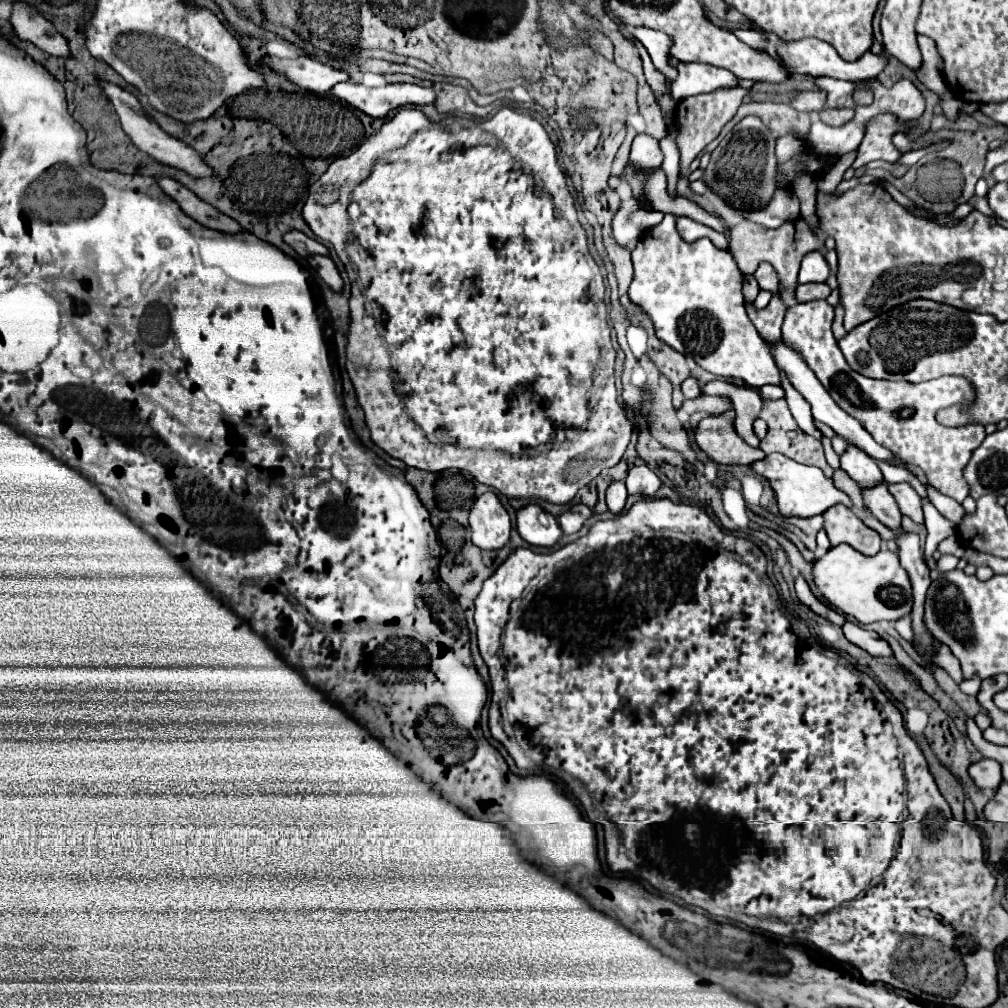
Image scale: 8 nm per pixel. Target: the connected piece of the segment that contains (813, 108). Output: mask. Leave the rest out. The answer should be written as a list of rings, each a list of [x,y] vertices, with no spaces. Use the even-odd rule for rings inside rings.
[[[816,90],[816,92],[798,92],[788,104],[794,108],[794,110],[802,110],[802,112],[820,112],[824,108],[824,102],[826,102],[826,94]]]

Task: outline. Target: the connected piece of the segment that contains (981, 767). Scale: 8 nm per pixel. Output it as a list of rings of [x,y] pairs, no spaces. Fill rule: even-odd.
[[[984,758],[980,762],[974,762],[968,772],[970,772],[970,776],[972,776],[972,780],[976,782],[978,788],[996,790],[1000,786],[1000,782],[1002,782],[1002,768],[1000,768],[1000,764],[996,760]]]

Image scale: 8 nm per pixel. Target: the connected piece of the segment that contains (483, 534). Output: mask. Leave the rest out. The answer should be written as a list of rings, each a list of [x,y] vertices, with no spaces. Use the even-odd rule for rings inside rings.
[[[494,492],[482,494],[470,508],[472,542],[482,550],[498,550],[510,538],[510,516]]]

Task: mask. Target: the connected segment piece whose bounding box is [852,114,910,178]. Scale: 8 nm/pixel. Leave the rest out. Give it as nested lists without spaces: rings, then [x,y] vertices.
[[[880,114],[876,118],[872,118],[866,124],[866,134],[862,138],[862,144],[858,146],[858,156],[852,164],[854,170],[858,170],[860,166],[872,162],[872,160],[884,160],[894,164],[896,168],[892,170],[892,176],[900,178],[908,172],[906,166],[898,166],[900,160],[900,152],[894,148],[892,144],[892,136],[896,132],[908,132],[910,124],[908,122],[900,122],[894,114]]]

